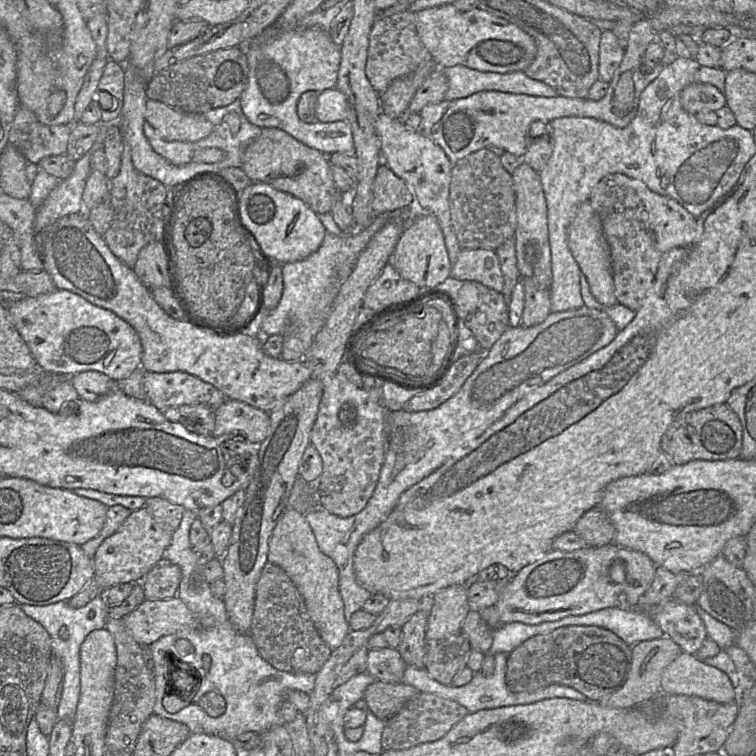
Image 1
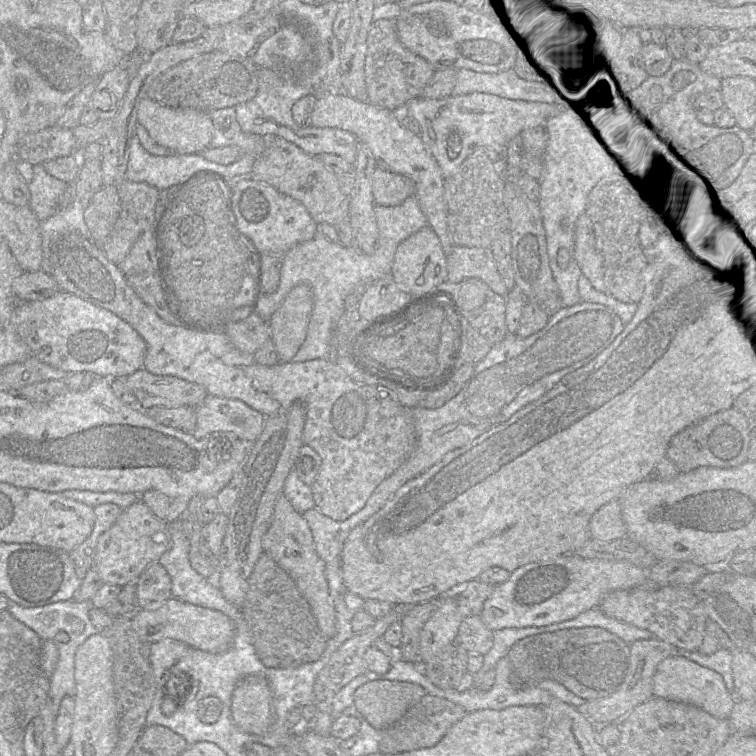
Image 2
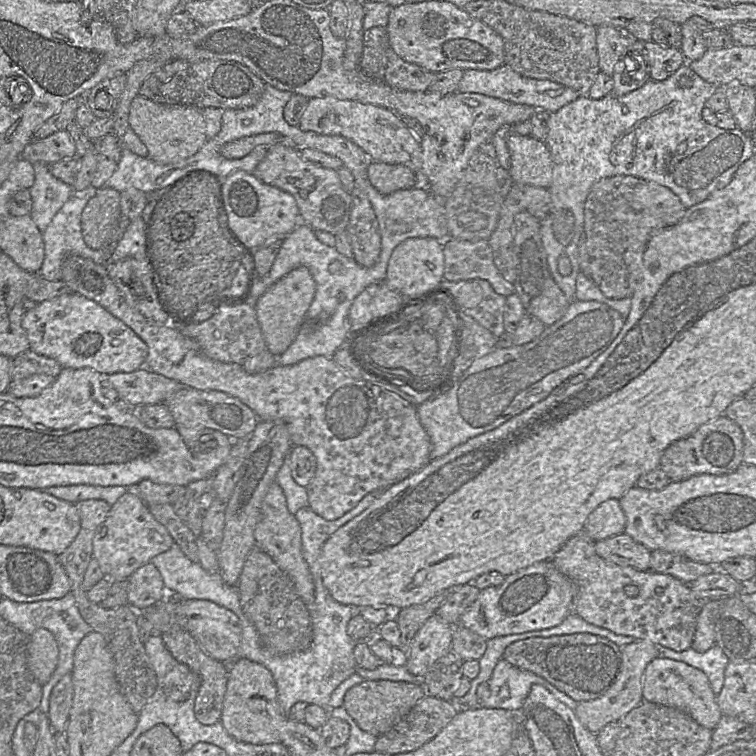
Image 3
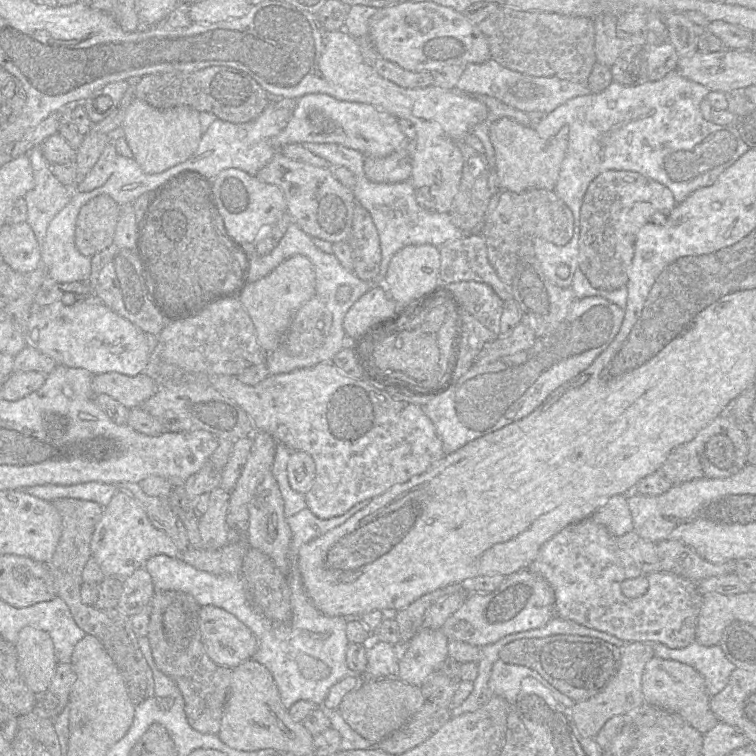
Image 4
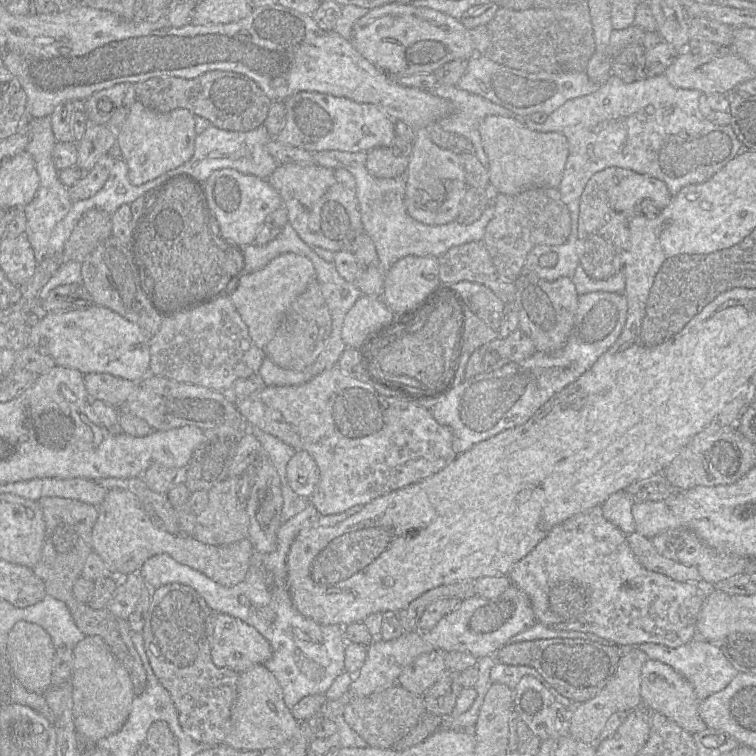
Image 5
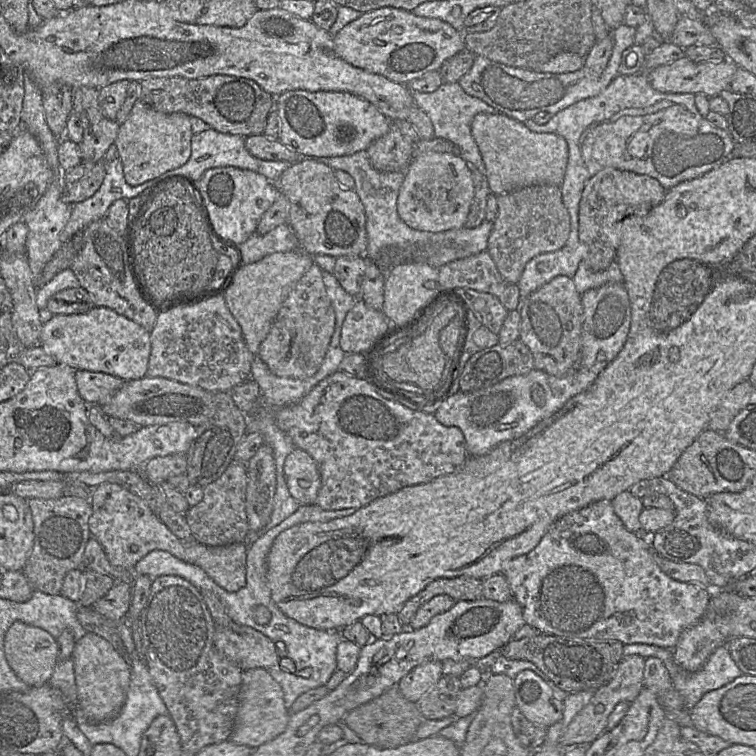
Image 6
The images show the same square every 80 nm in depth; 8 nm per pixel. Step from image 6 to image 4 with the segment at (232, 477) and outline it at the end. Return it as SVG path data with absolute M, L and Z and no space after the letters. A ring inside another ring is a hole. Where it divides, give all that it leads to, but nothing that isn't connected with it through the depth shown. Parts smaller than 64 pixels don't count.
M221 487L209 492L209 504L206 512L198 518L198 527L203 547L218 549L232 541L232 531L226 518L230 492Z

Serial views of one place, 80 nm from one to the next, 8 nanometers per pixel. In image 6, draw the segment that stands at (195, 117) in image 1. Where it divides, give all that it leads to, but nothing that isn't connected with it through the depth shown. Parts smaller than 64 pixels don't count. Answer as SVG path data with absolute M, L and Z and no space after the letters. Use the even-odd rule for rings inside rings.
M137 100L126 121L120 125L115 140L126 182L138 186L184 165L191 155L193 135L189 115L165 114Z

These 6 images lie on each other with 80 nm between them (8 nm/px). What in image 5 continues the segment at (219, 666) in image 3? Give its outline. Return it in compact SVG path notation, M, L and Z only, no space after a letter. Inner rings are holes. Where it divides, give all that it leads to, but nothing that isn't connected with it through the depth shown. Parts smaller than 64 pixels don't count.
M166 584L152 590L142 636L149 663L169 692L183 731L196 742L219 745L230 730L239 673L218 667L212 661L212 614L205 600L191 587Z

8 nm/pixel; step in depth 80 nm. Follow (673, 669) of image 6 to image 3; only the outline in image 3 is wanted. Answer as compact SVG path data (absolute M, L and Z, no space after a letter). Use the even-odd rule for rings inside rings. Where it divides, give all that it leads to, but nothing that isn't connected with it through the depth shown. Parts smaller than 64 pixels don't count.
M714 645L705 652L698 652L693 647L678 652L666 647L659 647L659 657L684 662L705 673L710 686L717 696L725 682L725 670L730 660L718 646Z

